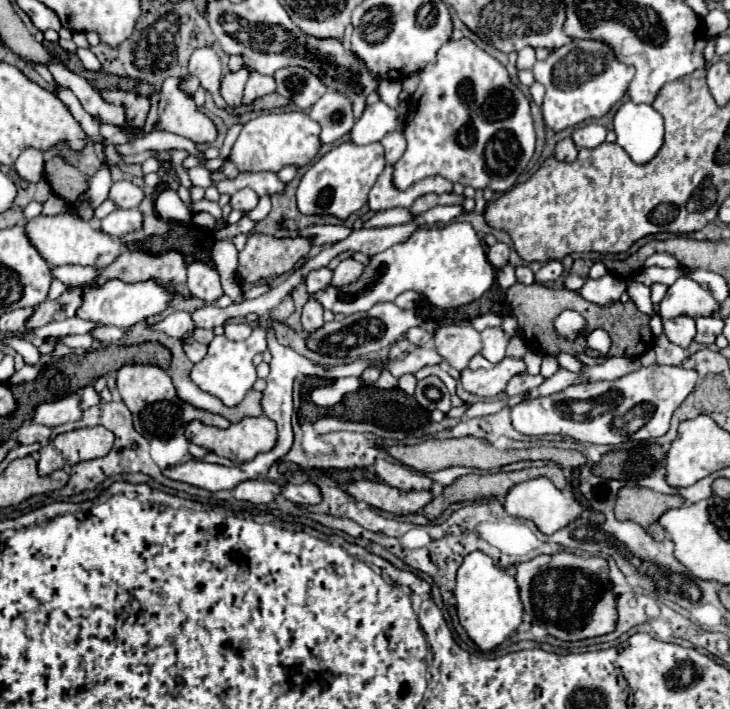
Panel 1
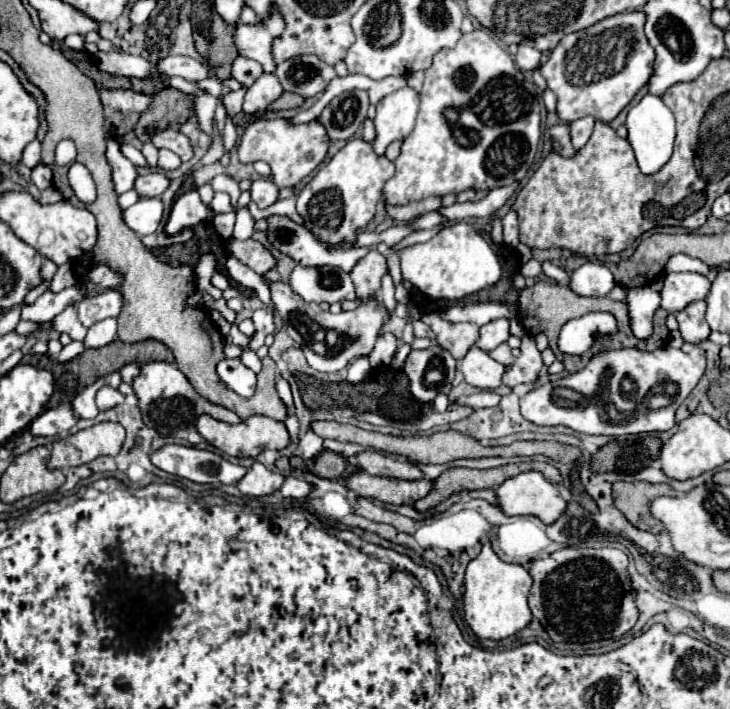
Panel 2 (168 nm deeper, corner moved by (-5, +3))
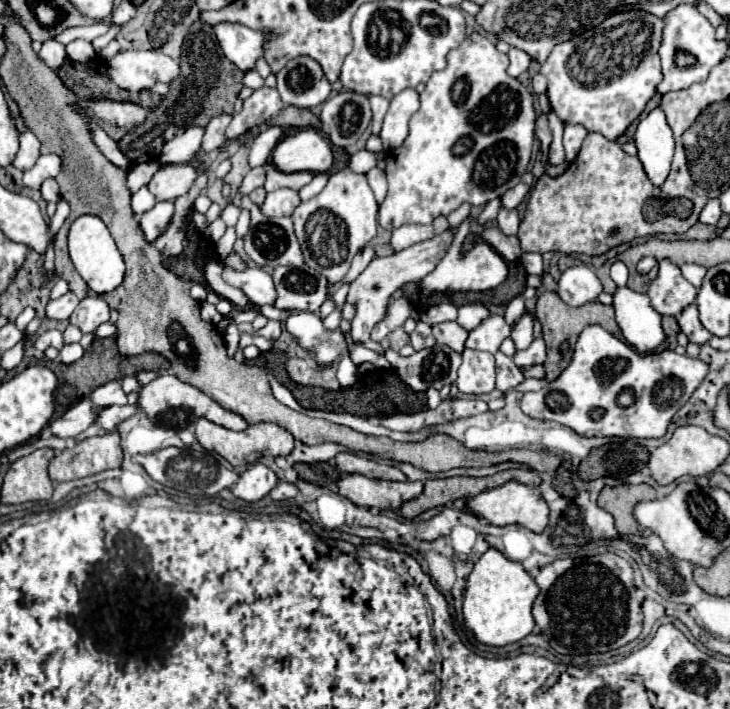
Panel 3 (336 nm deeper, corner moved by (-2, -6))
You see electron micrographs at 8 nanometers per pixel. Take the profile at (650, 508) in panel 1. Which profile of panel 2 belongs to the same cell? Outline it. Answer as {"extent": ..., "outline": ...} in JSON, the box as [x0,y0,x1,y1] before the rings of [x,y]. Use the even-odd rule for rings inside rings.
{"extent":[613,481,675,533],"outline":[[[619,481],[613,485],[613,505],[627,517],[631,525],[643,531],[659,533],[663,527],[649,513],[649,501],[659,495],[675,495],[667,483],[645,483],[645,485],[627,485]]]}

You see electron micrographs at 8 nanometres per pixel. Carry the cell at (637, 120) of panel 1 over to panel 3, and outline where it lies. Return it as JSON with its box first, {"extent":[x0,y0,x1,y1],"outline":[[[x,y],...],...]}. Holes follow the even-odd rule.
{"extent":[634,108,674,186],"outline":[[[654,108],[638,122],[634,144],[646,176],[654,186],[660,186],[668,178],[674,156],[674,134],[660,108]]]}

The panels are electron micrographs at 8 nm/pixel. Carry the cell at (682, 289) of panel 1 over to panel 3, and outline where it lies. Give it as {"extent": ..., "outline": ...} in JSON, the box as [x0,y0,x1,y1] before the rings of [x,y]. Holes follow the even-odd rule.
{"extent":[648,260,696,316],"outline":[[[668,260],[660,264],[656,280],[648,288],[652,308],[662,316],[678,316],[696,300],[696,288],[680,274],[680,268]]]}

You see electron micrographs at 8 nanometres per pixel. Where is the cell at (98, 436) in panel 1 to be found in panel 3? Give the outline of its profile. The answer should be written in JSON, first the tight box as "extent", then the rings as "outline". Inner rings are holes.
{"extent":[48,432,122,482],"outline":[[[118,432],[92,436],[78,442],[70,450],[56,452],[48,464],[48,476],[56,482],[84,478],[122,464],[122,448]]]}

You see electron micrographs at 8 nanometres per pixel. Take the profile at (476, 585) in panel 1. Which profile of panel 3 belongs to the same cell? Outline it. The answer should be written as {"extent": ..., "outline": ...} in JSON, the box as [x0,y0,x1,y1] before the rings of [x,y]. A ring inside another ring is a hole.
{"extent":[464,548,538,646],"outline":[[[488,548],[474,564],[464,592],[464,626],[486,646],[506,646],[526,638],[534,630],[532,602],[538,586],[522,564],[504,558],[496,548]]]}

